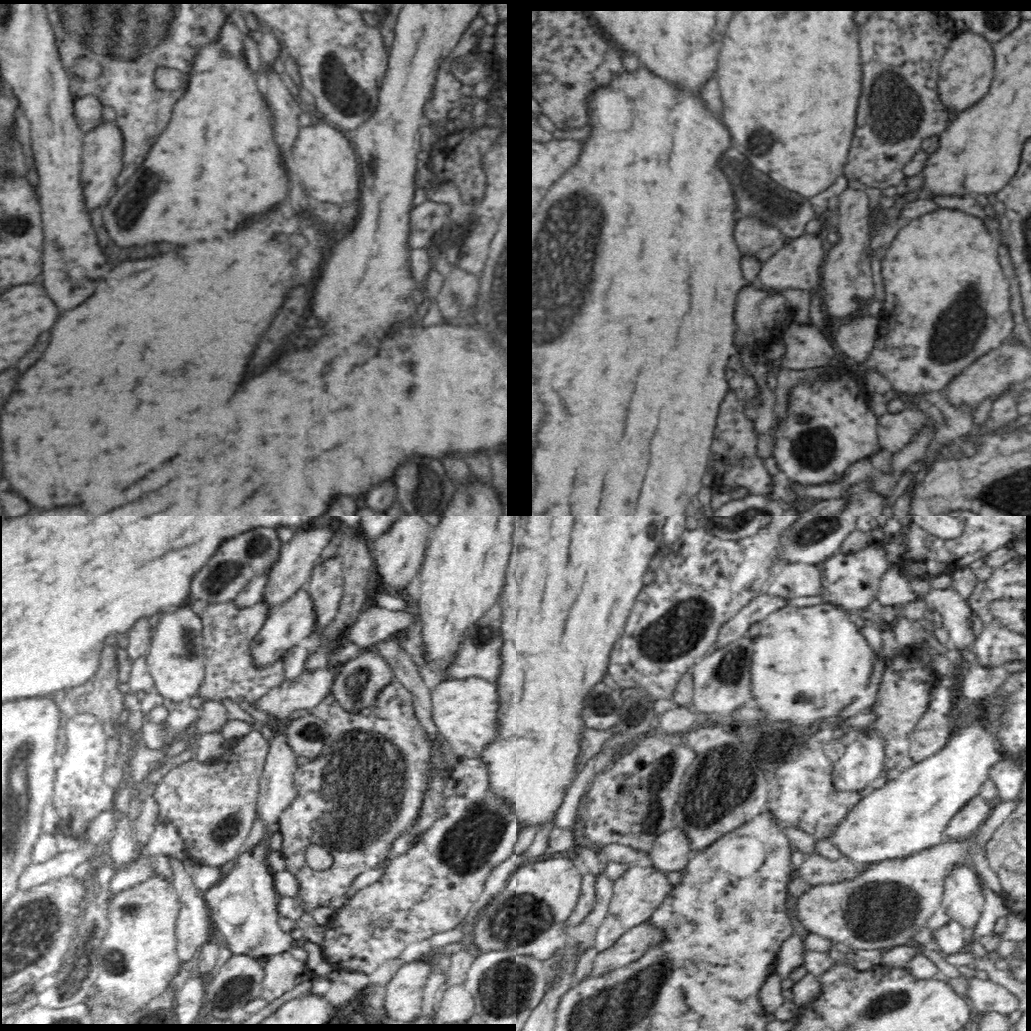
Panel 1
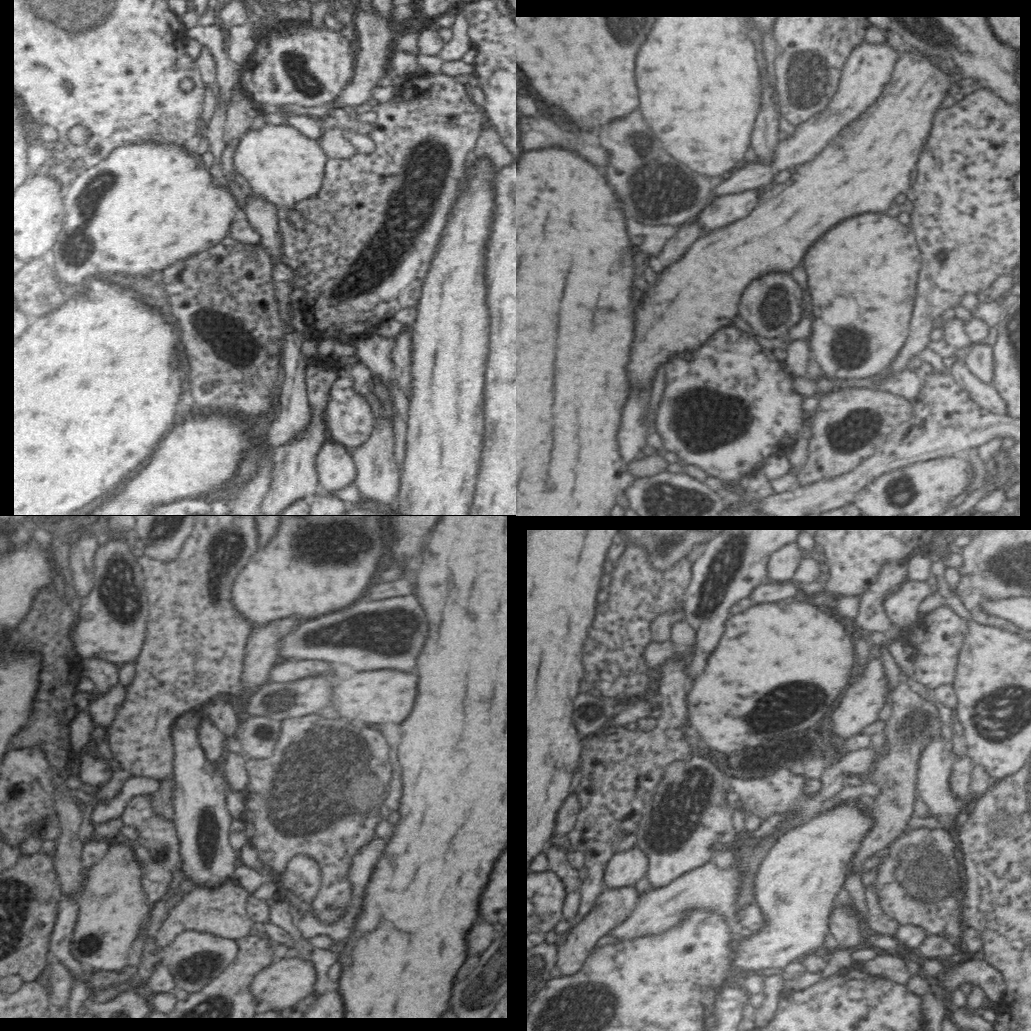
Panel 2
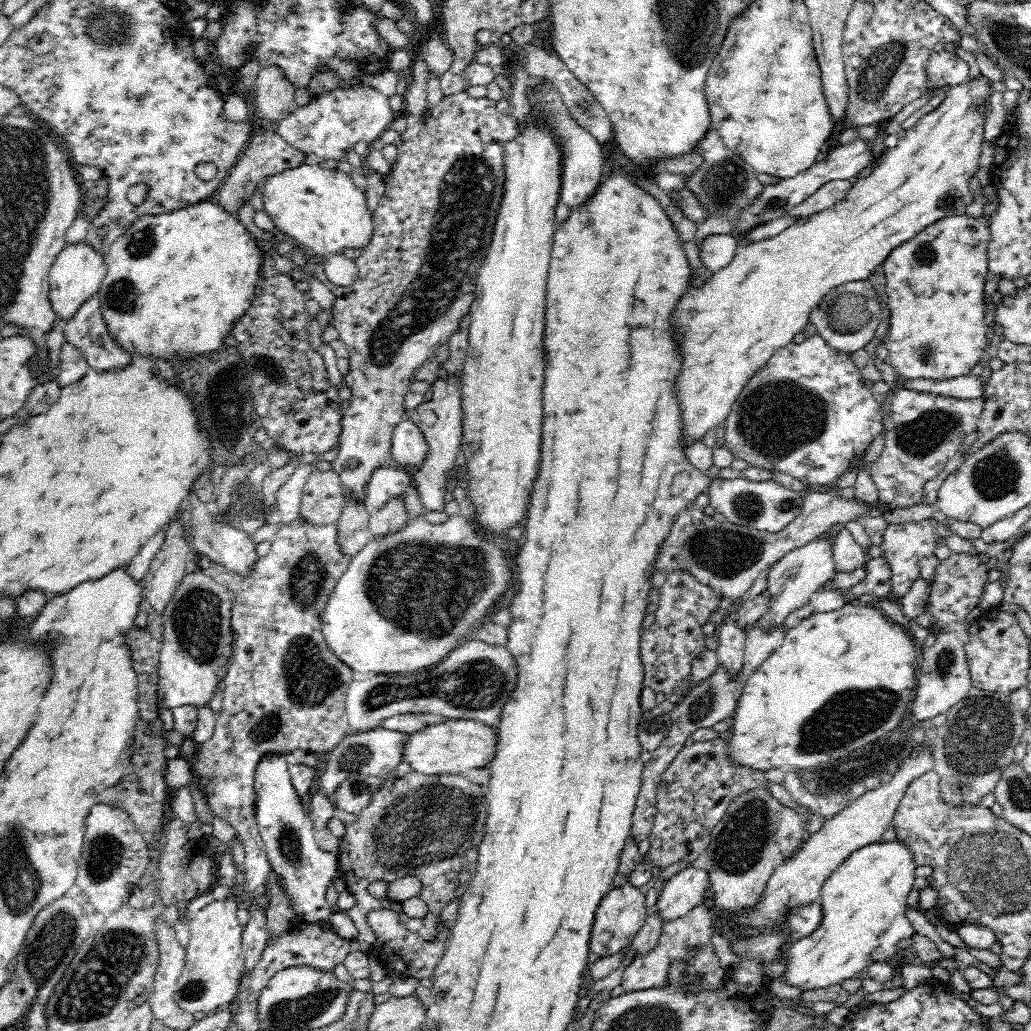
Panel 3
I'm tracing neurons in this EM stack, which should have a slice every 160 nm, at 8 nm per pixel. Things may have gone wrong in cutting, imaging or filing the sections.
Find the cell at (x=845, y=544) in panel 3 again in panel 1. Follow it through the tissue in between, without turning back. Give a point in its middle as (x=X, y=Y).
(x=797, y=581)

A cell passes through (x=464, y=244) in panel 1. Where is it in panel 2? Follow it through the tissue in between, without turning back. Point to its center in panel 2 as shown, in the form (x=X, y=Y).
(x=535, y=134)

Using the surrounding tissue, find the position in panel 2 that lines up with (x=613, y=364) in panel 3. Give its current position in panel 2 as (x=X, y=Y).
(x=533, y=352)

